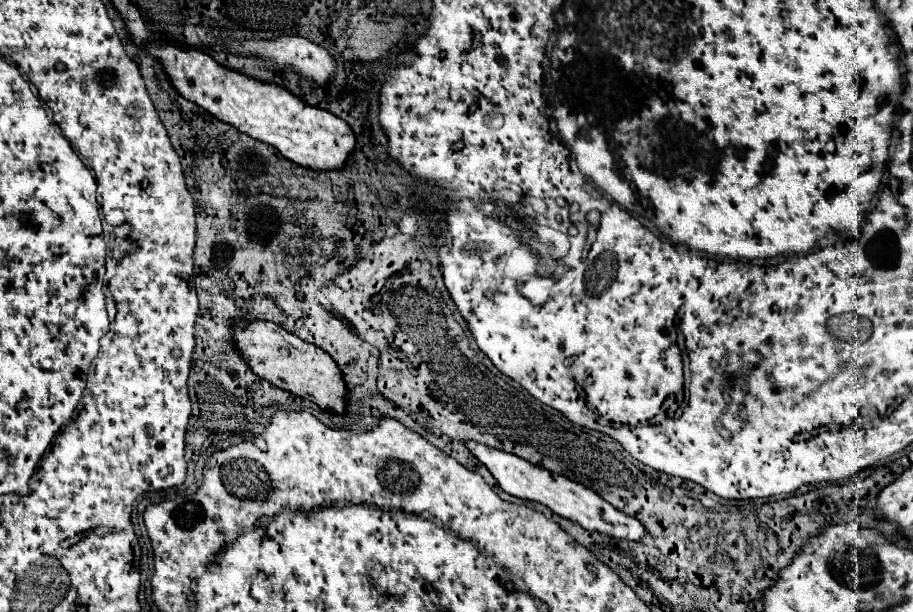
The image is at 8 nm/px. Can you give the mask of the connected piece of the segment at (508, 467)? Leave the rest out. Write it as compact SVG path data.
M464 441L464 445L468 447L468 451L482 463L488 467L488 471L494 475L494 479L498 481L500 489L506 491L508 495L514 495L518 499L528 499L528 501L538 501L546 507L550 507L554 513L558 513L560 517L566 517L570 521L580 523L584 529L588 531L600 531L606 533L610 537L618 537L618 539L628 539L628 541L642 541L646 531L642 527L642 523L634 517L628 517L624 513L620 513L618 509L614 509L610 503L606 503L600 495L596 495L592 489L570 481L568 477L550 473L546 469L540 469L538 465L528 463L522 457L516 457L514 453L506 453L502 449L494 449L476 441Z

